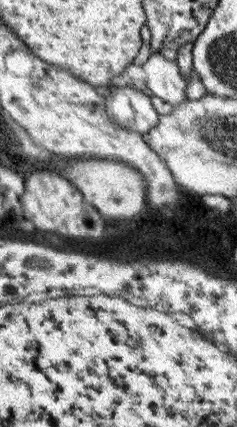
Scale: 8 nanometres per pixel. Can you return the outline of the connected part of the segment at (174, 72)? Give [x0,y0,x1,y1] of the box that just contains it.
[141,51,188,107]

